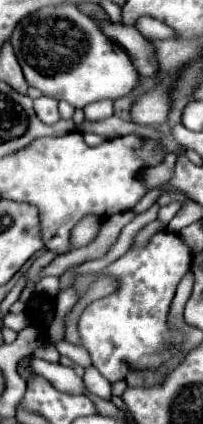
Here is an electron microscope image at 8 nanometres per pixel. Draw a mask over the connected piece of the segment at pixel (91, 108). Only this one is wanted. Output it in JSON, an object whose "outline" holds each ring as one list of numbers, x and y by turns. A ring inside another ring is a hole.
{"outline":[[101,100,101,102,85,106,85,118,87,120,95,122,95,120,109,118,109,116,113,116,113,102,111,100]]}

